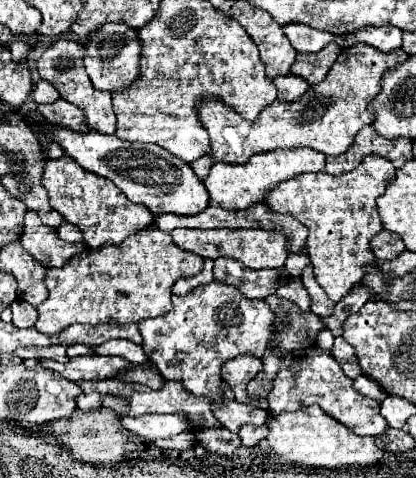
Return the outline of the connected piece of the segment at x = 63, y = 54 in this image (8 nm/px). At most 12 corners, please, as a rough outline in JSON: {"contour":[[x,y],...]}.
{"contour":[[56,40],[38,74],[84,110],[100,134],[116,132],[110,92],[90,86],[84,46]]}

